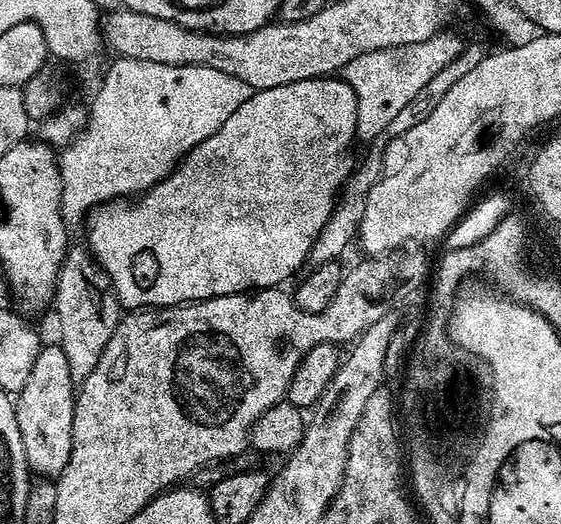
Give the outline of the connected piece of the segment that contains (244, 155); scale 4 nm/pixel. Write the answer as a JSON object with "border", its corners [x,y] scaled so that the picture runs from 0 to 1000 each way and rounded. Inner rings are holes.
{"border":[[[560,147],[553,155],[513,158],[506,166],[485,166],[447,176],[435,197],[399,227],[392,250],[371,258],[364,273],[357,273],[332,294],[317,317],[291,345],[280,345],[269,361],[241,374],[237,380],[205,380],[187,391],[175,391],[160,401],[152,424],[153,460],[162,490],[182,508],[210,567],[212,584],[232,594],[251,594],[298,582],[330,582],[340,574],[369,574],[380,567],[398,567],[415,559],[485,552],[501,546],[538,504],[547,504],[553,477],[560,473],[563,456],[581,439],[599,397],[599,378],[608,370],[617,344],[635,321],[635,300],[624,282],[635,275],[636,250],[636,185],[627,166],[611,151]]]}

